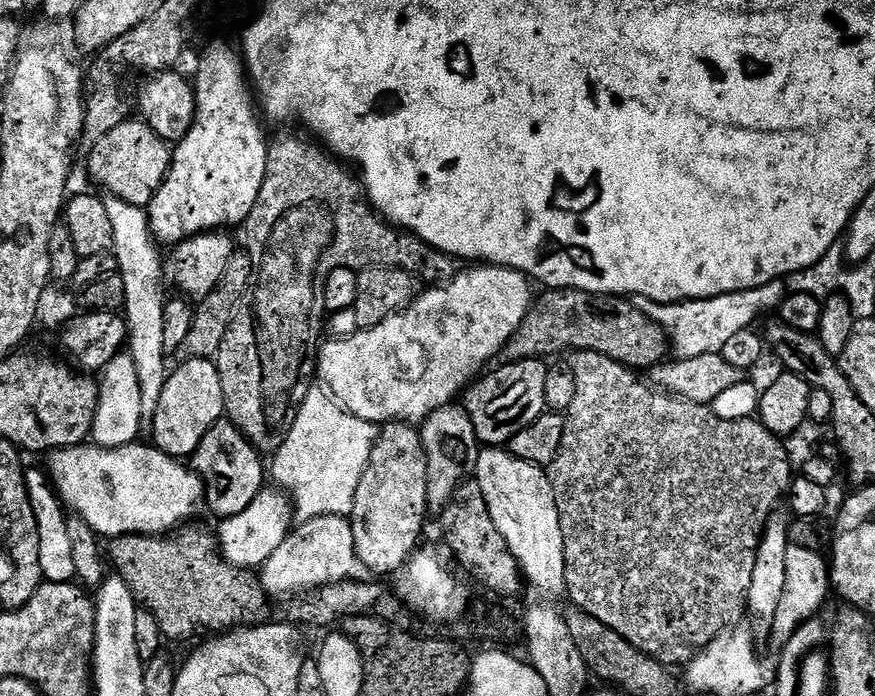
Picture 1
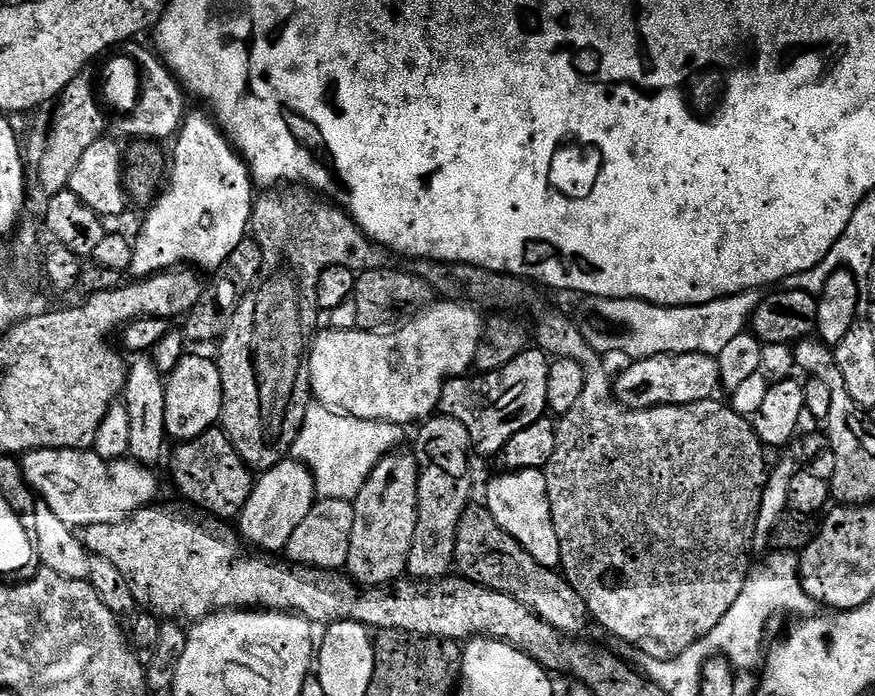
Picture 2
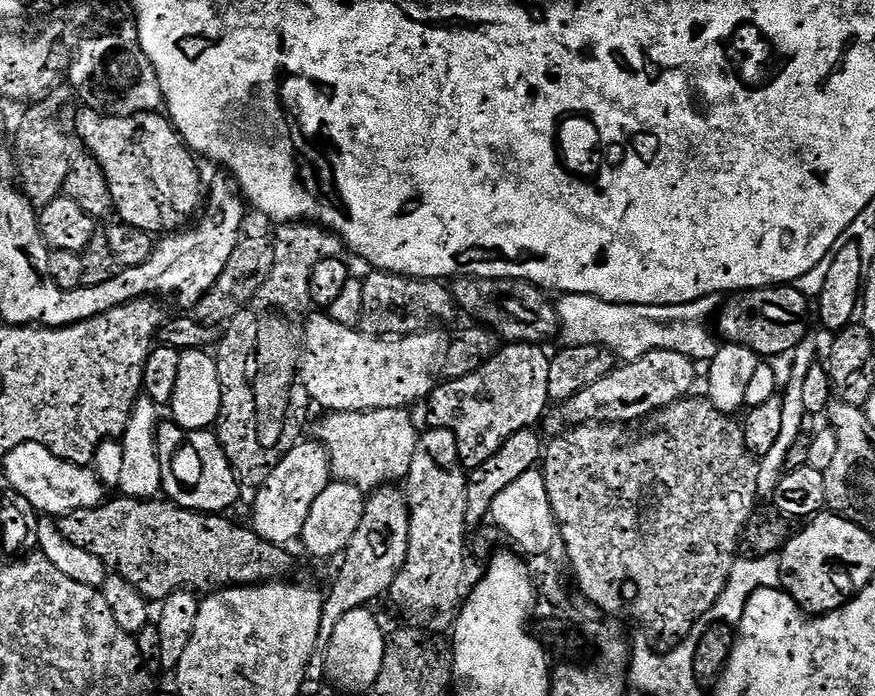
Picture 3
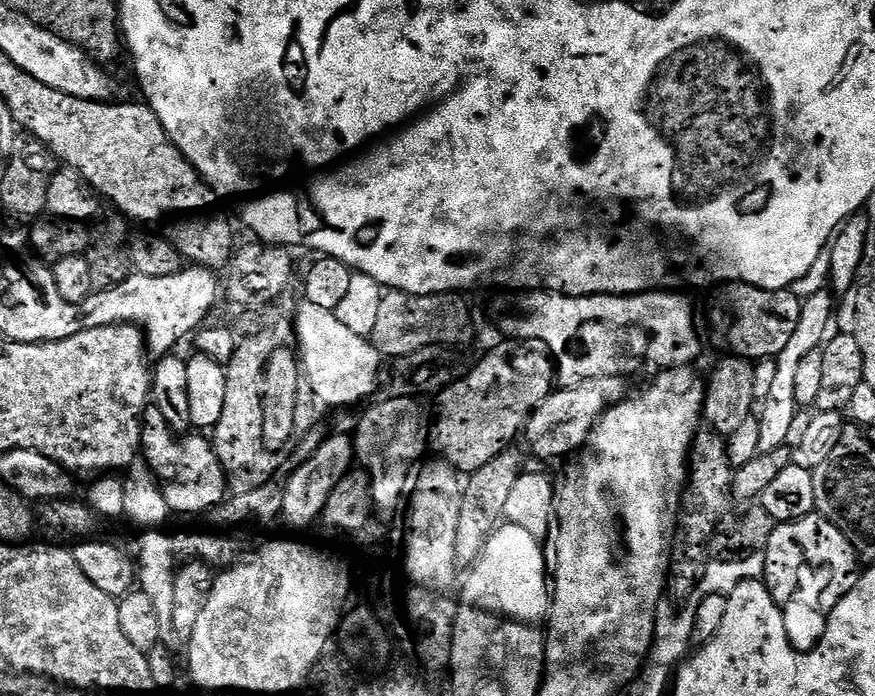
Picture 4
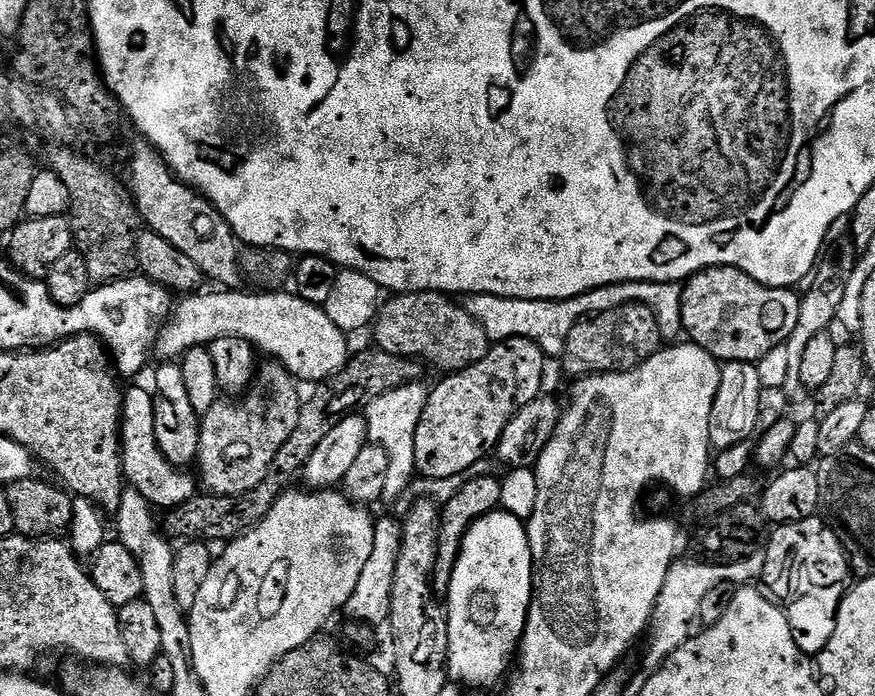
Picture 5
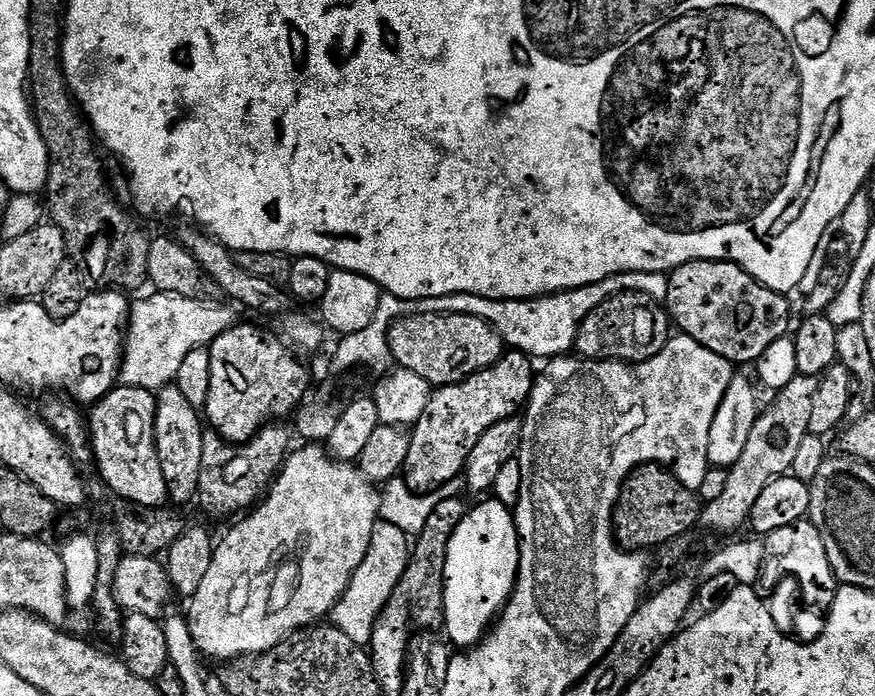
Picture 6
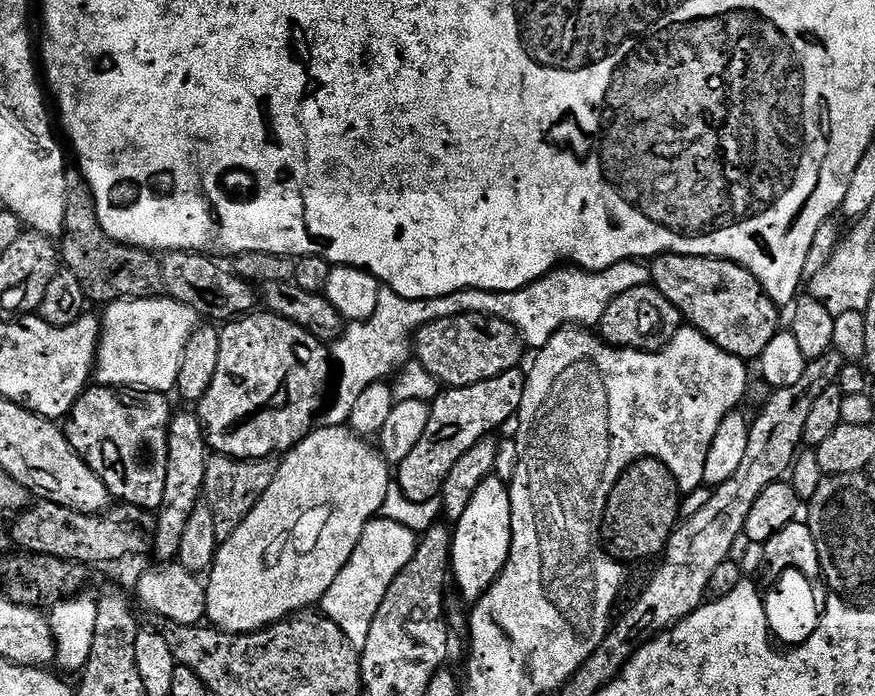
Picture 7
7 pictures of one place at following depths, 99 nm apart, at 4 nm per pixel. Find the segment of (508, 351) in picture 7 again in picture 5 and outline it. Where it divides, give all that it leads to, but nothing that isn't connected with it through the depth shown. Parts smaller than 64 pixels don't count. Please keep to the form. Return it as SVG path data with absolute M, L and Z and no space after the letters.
M405 292L391 297L392 301L385 303L381 307L375 321L376 328L375 347L382 349L386 354L395 356L411 356L421 362L433 364L436 368L441 368L441 373L451 374L461 372L474 362L482 362L486 358L490 341L486 330L471 316L459 303L455 304L451 295L443 292Z

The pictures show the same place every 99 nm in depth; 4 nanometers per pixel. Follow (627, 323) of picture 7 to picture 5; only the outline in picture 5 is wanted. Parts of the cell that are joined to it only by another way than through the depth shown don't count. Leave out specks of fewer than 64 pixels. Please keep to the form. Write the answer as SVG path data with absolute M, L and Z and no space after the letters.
M623 304L614 310L594 312L579 320L564 343L562 363L572 378L601 372L629 372L649 360L661 347L662 337L656 313L645 304Z

